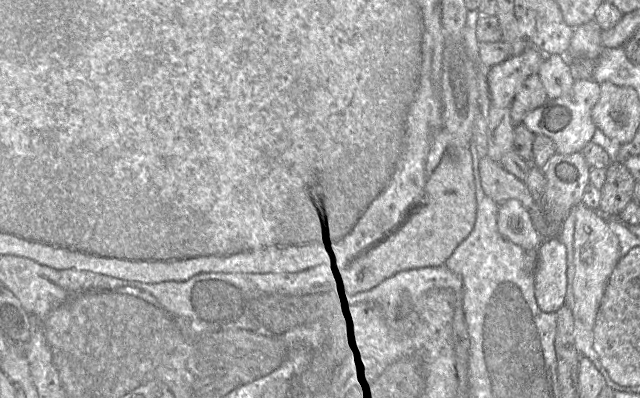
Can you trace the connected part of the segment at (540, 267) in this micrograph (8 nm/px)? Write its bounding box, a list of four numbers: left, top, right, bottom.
[534,237,567,312]

